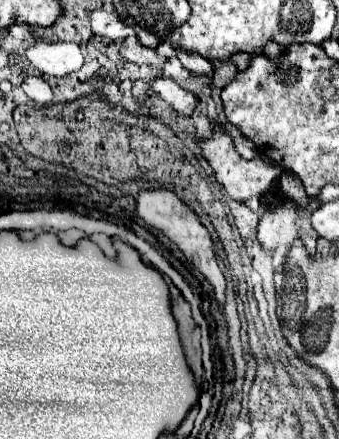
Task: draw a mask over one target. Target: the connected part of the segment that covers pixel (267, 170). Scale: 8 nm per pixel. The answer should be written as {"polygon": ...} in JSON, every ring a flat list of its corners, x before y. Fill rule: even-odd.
{"polygon":[[219,131,219,133,213,133,211,139,207,141,201,141,201,147,203,147,203,157,209,161,209,165,215,169,215,177,217,181,225,187,227,195,231,199,237,199,237,201,247,201,249,197,253,195,261,195,268,191,274,179,277,179,281,175,281,167,279,165,273,165,269,161,265,161,263,157,255,157,251,161,243,159,235,149,233,149,233,141,229,139,229,135,225,131]]}

